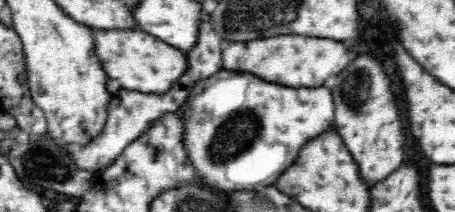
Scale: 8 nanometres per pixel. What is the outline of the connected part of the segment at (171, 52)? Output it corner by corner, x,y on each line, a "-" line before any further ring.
142,29
96,30
95,42
108,77
117,80
121,88
126,90
164,95
178,85
179,79
190,69
190,62
188,62
190,58
187,52
171,46

